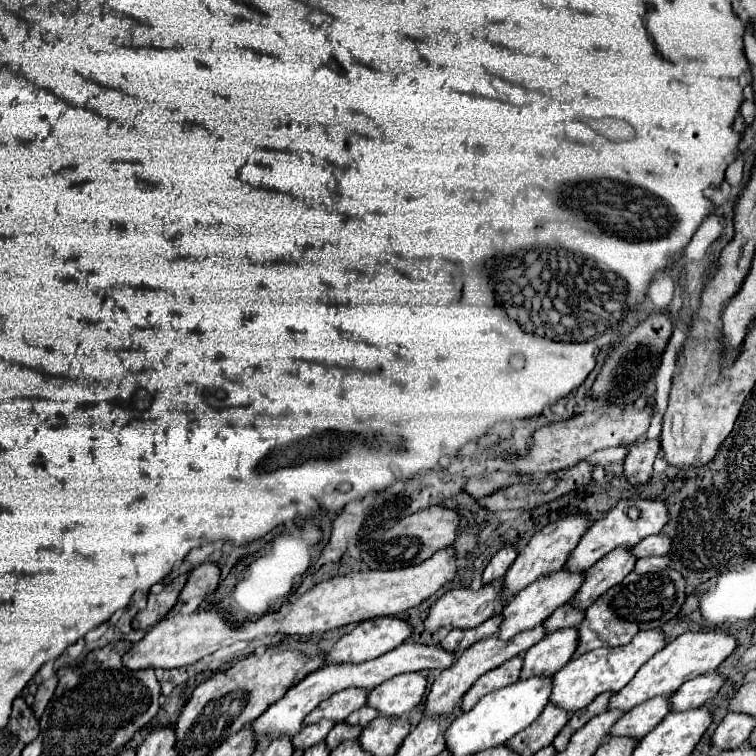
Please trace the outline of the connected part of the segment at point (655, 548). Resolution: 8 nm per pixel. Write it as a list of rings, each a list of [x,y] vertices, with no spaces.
[[[662,533],[658,535],[650,535],[646,539],[642,539],[638,545],[634,545],[630,549],[632,557],[650,557],[650,555],[666,555],[670,549],[670,541],[668,537],[662,537]]]

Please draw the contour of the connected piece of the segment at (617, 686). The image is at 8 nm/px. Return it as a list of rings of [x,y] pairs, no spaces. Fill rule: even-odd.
[[[640,631],[636,637],[616,649],[596,649],[580,655],[578,659],[570,659],[554,677],[552,677],[552,693],[548,697],[548,703],[566,709],[566,711],[578,711],[584,709],[596,695],[604,691],[620,691],[634,675],[636,671],[660,649],[664,647],[664,635],[656,631]]]

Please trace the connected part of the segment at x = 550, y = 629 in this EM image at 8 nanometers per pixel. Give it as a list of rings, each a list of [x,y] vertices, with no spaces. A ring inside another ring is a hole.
[[[568,603],[558,607],[546,621],[544,621],[544,629],[546,633],[554,633],[558,629],[568,629],[568,627],[576,627],[580,625],[580,619],[584,619],[584,611],[574,611],[568,609]]]

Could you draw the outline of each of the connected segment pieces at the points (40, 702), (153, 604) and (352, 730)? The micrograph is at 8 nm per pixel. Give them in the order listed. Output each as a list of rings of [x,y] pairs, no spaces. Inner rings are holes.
[[[52,675],[48,681],[44,681],[40,687],[38,687],[38,693],[36,693],[36,699],[34,699],[34,705],[32,705],[32,711],[34,711],[34,717],[40,719],[42,713],[44,713],[44,707],[48,705],[48,701],[52,699],[54,695],[54,689],[56,689],[56,675]]]
[[[180,575],[170,585],[166,585],[162,593],[158,593],[158,595],[150,593],[148,595],[148,607],[135,616],[132,627],[134,629],[150,629],[162,617],[166,617],[170,613],[170,609],[176,605],[184,583],[186,583],[186,575]]]
[[[338,723],[338,725],[328,733],[328,737],[324,739],[324,743],[326,743],[328,749],[334,749],[336,745],[340,745],[340,743],[344,743],[344,741],[358,739],[360,731],[362,731],[360,725],[354,725],[354,727],[352,727],[352,725],[346,725],[346,723]]]

